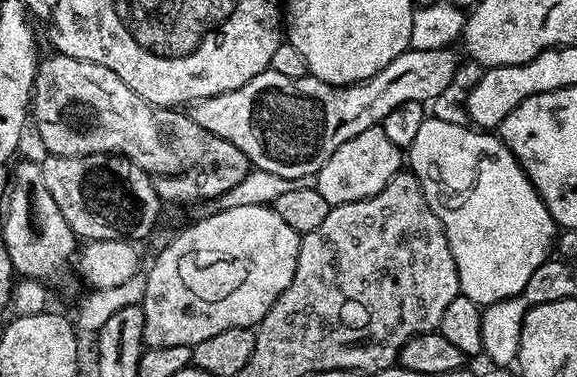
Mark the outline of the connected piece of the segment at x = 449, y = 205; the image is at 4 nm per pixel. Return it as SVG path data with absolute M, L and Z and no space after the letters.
M425 117L414 141L406 148L406 163L430 209L434 209L434 217L442 221L446 241L450 241L450 253L454 253L454 265L458 269L460 294L486 308L502 299L520 295L534 269L553 254L552 242L558 228L540 200L540 194L526 177L514 153L510 153L500 140L499 134L468 127L451 123L448 119Z

